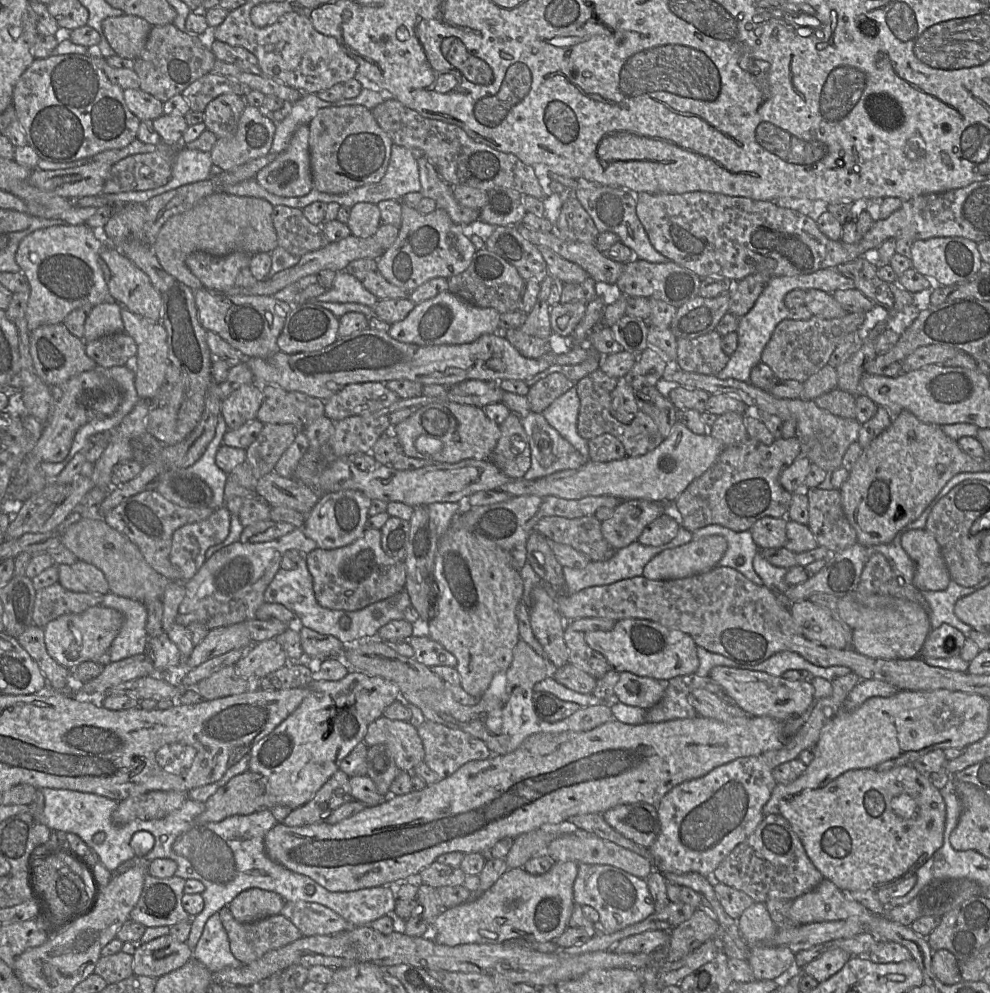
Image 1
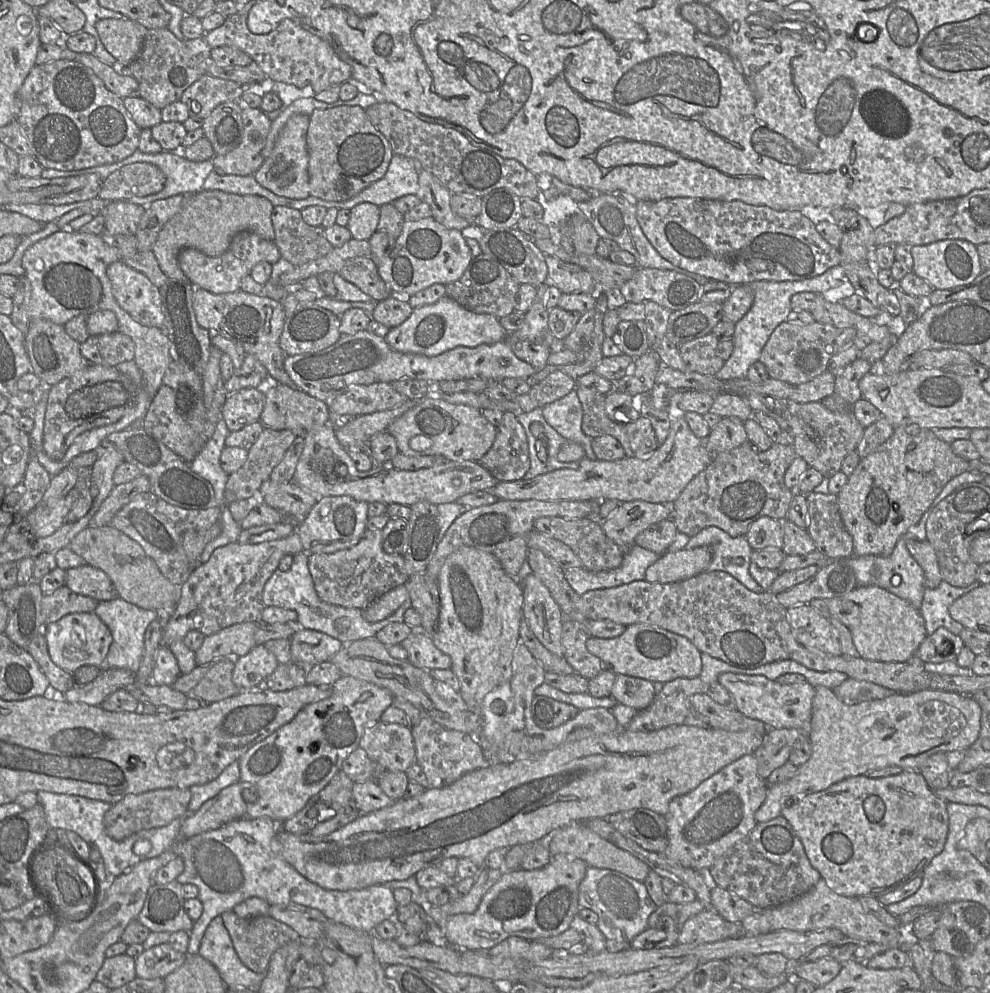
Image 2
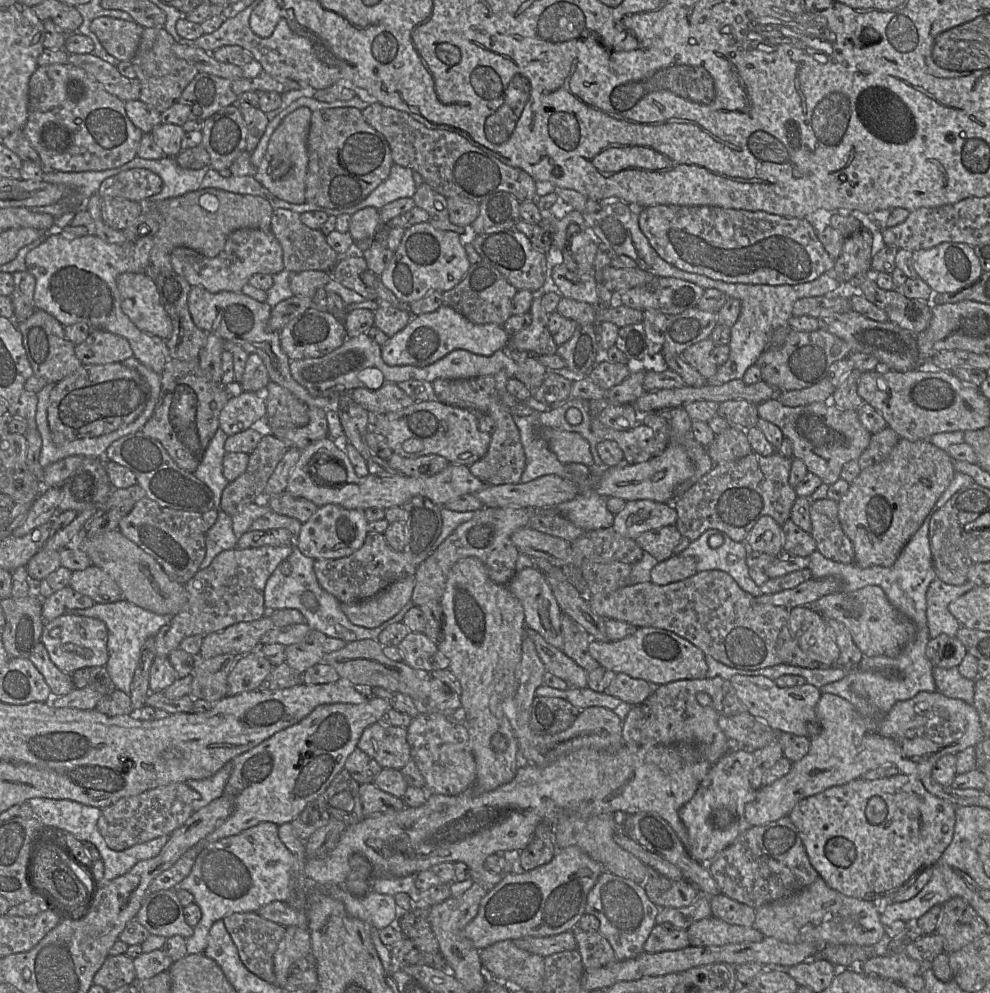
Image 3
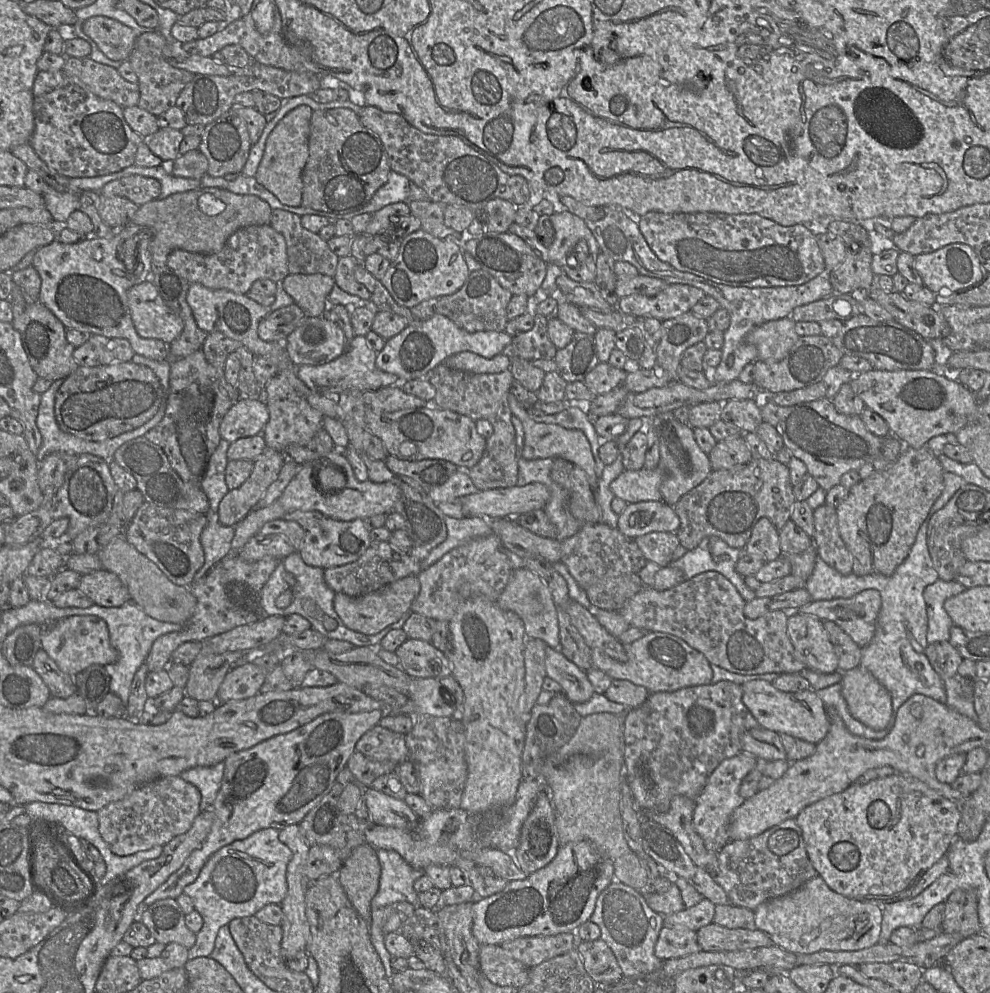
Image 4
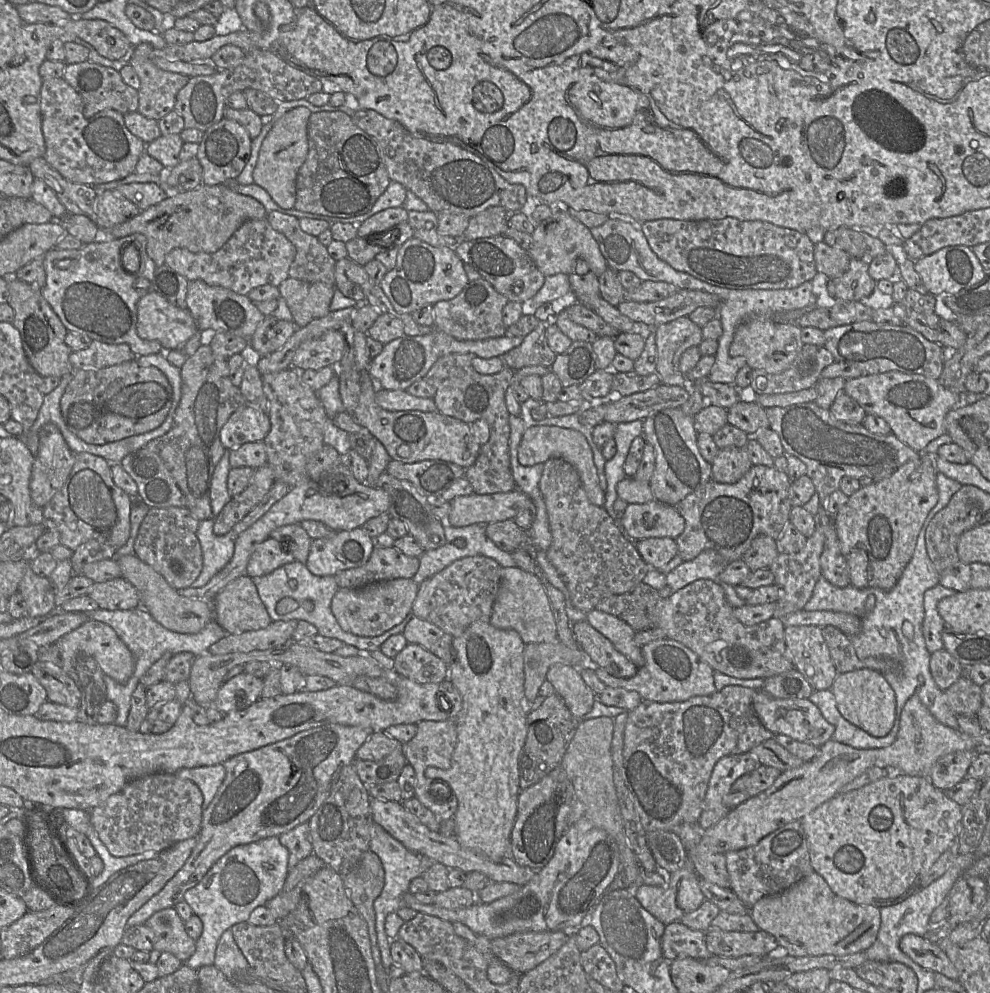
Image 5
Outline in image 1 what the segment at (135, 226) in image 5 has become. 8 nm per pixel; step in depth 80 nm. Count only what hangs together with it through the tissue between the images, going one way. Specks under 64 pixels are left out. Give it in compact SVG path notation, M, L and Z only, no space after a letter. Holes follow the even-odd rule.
M216 192L203 198L188 211L169 218L152 242L152 250L168 274L196 291L203 286L187 268L187 256L196 251L212 256L226 256L233 252L248 255L270 253L278 246L272 212L272 204L265 199Z

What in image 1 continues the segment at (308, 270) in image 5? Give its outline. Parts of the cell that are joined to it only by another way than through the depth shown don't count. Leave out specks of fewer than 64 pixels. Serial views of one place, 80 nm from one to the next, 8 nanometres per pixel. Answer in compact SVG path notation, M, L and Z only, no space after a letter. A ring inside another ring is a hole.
M275 206L272 221L278 246L291 255L302 257L330 243L324 234L322 225L312 224L300 208Z

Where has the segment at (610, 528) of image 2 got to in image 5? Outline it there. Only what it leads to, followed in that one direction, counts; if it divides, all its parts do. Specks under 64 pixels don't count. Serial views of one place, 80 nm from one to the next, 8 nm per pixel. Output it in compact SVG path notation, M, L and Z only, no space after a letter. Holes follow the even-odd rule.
M655 499L643 504L628 504L620 518L628 534L637 540L676 539L685 528L685 520L674 506Z

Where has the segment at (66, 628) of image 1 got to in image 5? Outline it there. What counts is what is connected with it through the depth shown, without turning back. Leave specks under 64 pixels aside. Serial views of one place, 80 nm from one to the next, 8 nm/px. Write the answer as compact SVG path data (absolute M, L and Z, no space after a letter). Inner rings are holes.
M89 618L84 624L70 633L62 636L55 642L58 647L61 659L63 660L63 668L68 675L75 679L75 667L79 654L86 654L93 657L103 673L118 683L125 684L134 672L135 659L126 644L117 636L116 632L107 624Z

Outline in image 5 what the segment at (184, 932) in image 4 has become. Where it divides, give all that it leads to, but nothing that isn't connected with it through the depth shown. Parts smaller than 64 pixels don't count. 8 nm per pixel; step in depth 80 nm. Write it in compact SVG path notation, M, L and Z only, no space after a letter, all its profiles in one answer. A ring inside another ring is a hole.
M175 907L154 913L145 923L155 933L154 949L169 952L185 964L196 950L196 941L185 930Z

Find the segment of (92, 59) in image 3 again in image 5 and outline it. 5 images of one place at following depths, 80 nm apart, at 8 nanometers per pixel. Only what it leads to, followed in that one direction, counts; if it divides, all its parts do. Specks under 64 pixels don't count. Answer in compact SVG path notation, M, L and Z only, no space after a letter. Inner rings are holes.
M89 60L66 64L63 78L82 97L84 103L83 114L90 118L98 112L113 109L125 115L138 110L138 90L127 85L120 73L111 67L105 67Z

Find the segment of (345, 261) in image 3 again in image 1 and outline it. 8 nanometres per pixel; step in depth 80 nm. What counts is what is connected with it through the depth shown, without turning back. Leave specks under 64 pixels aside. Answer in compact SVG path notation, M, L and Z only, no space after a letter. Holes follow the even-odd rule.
M364 258L351 261L343 270L358 279L378 300L409 298L412 291L388 282L377 267L377 260Z

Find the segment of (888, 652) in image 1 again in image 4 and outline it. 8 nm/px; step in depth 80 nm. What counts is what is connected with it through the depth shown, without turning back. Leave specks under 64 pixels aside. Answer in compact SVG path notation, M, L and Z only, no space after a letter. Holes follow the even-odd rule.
M866 589L850 598L814 600L792 612L835 622L862 648L874 636L881 605L880 592Z

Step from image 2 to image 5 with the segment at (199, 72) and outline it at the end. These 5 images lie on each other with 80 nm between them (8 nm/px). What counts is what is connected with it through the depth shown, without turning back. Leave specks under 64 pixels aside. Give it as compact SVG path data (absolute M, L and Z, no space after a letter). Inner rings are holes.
M144 42L134 47L129 63L140 80L137 111L147 118L158 121L174 110L177 94L188 83L190 77L158 68L154 64L154 57L164 58L163 49L154 49L152 45Z

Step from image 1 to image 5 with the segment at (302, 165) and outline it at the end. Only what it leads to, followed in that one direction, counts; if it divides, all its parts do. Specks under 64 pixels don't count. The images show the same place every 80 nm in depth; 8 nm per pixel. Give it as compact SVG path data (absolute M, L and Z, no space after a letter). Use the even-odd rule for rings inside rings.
M300 106L287 111L264 138L260 148L253 181L262 187L283 209L291 209L296 201L296 177L308 154L308 121L311 112Z

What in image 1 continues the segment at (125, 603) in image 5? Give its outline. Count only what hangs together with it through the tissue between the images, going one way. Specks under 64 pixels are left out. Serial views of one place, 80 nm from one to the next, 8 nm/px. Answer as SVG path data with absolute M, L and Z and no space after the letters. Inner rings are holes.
M77 560L70 565L59 564L58 583L65 589L79 593L109 593L109 584L104 573L93 564Z

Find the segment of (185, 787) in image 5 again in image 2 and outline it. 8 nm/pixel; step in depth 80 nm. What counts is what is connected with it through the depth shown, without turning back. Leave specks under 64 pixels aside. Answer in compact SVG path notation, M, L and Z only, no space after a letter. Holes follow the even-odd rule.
M188 788L156 789L141 794L129 794L113 804L105 813L103 825L109 837L121 841L141 830L160 828L170 824L174 819L186 817L191 793Z

